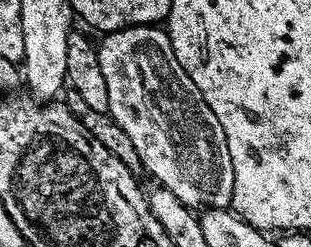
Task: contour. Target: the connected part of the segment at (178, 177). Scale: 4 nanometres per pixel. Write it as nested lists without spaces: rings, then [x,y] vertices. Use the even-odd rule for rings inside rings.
[[[155,24],[126,26],[123,30],[104,33],[97,49],[101,72],[105,75],[105,88],[109,88],[107,113],[114,122],[121,124],[121,128],[125,128],[125,136],[133,140],[140,167],[144,171],[147,169],[160,187],[173,192],[185,206],[213,210],[230,207],[235,177],[229,144],[225,140],[225,128],[221,128],[221,120],[213,116],[213,108],[205,104],[201,88],[197,88],[193,80],[189,80],[189,72],[185,72],[185,68],[177,64],[177,56],[173,52],[173,44],[166,29]]]

